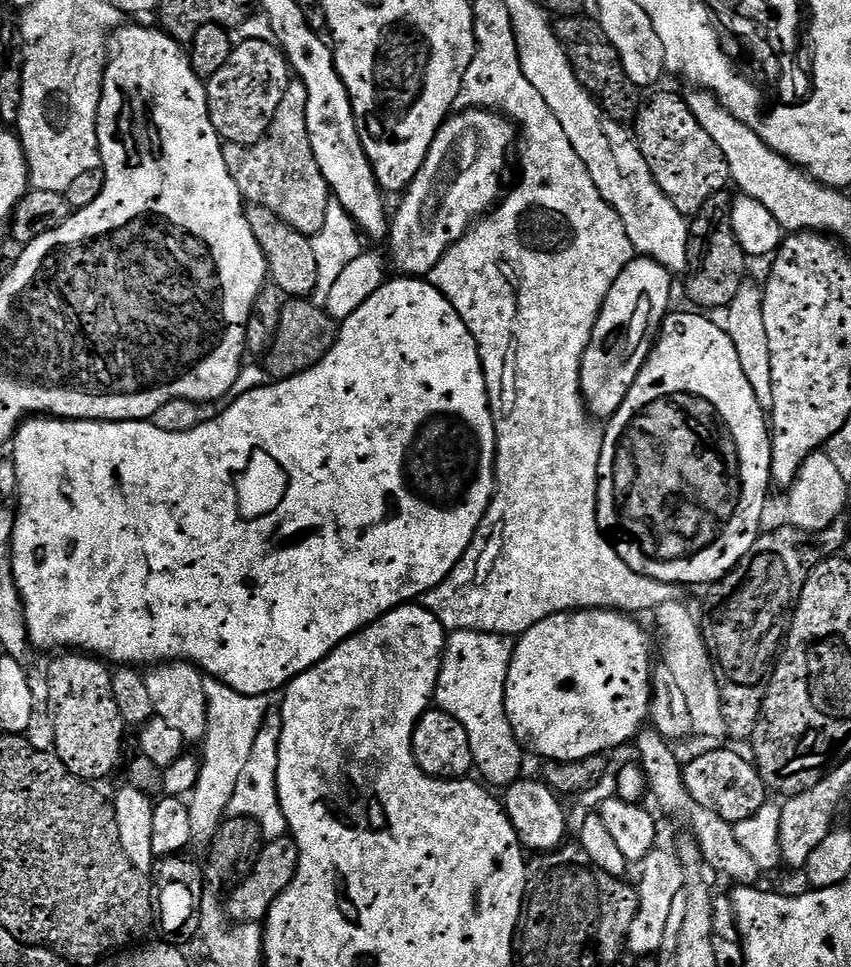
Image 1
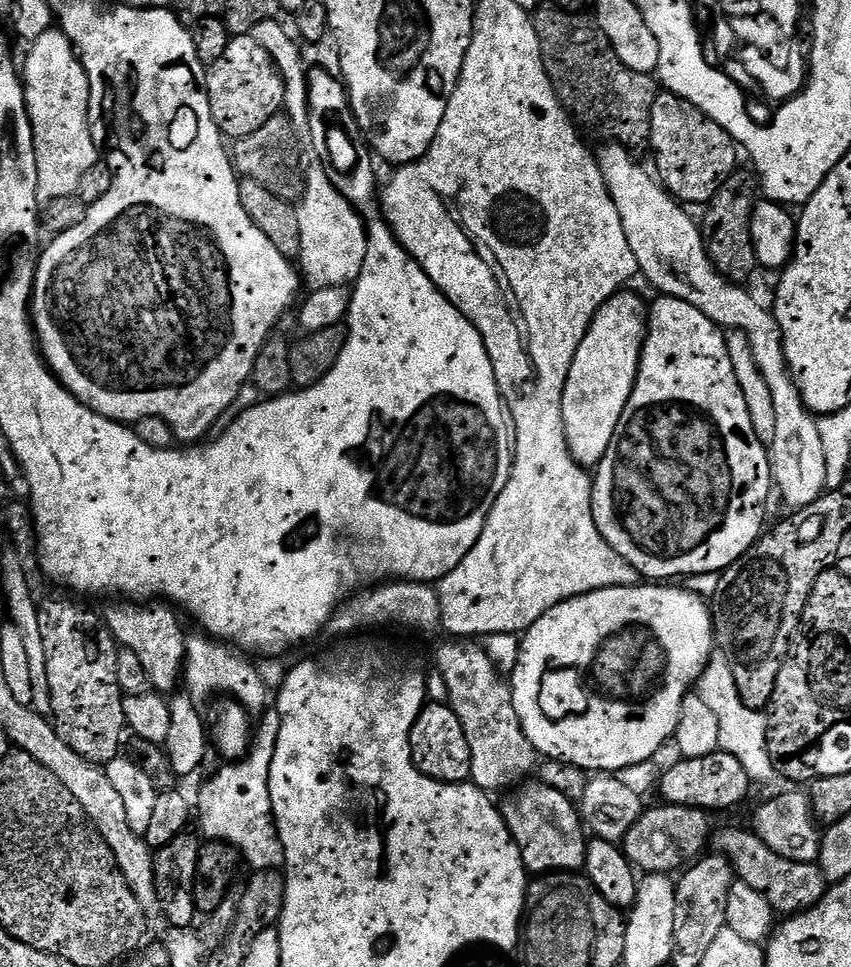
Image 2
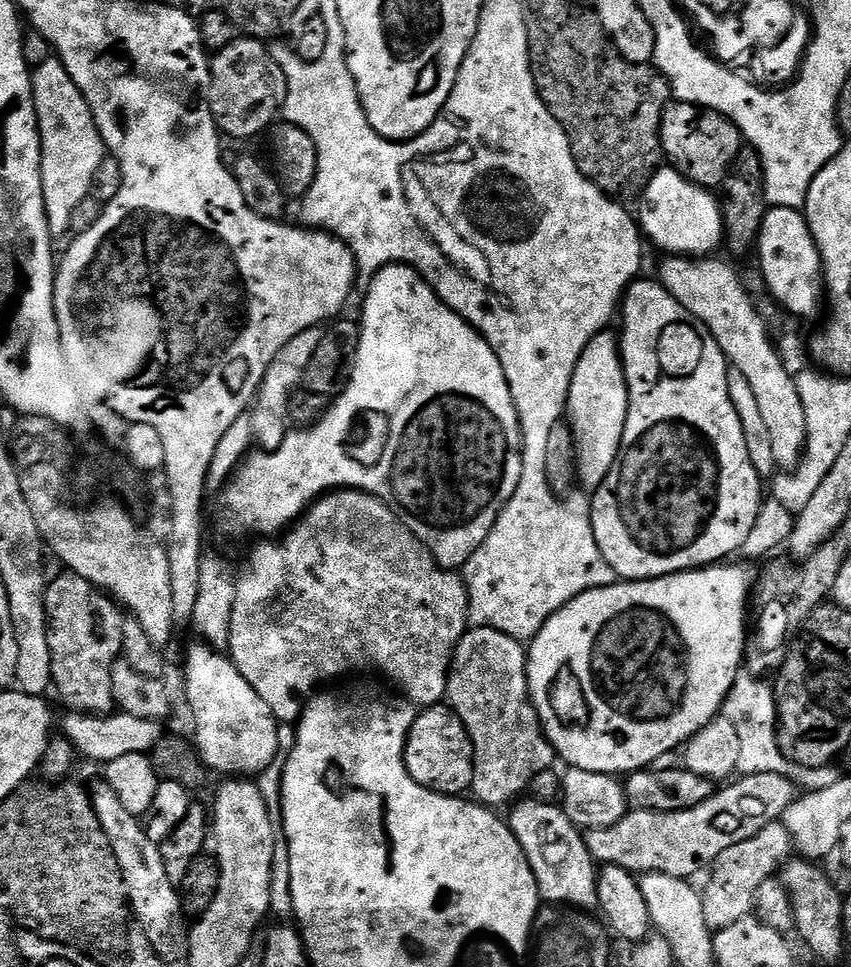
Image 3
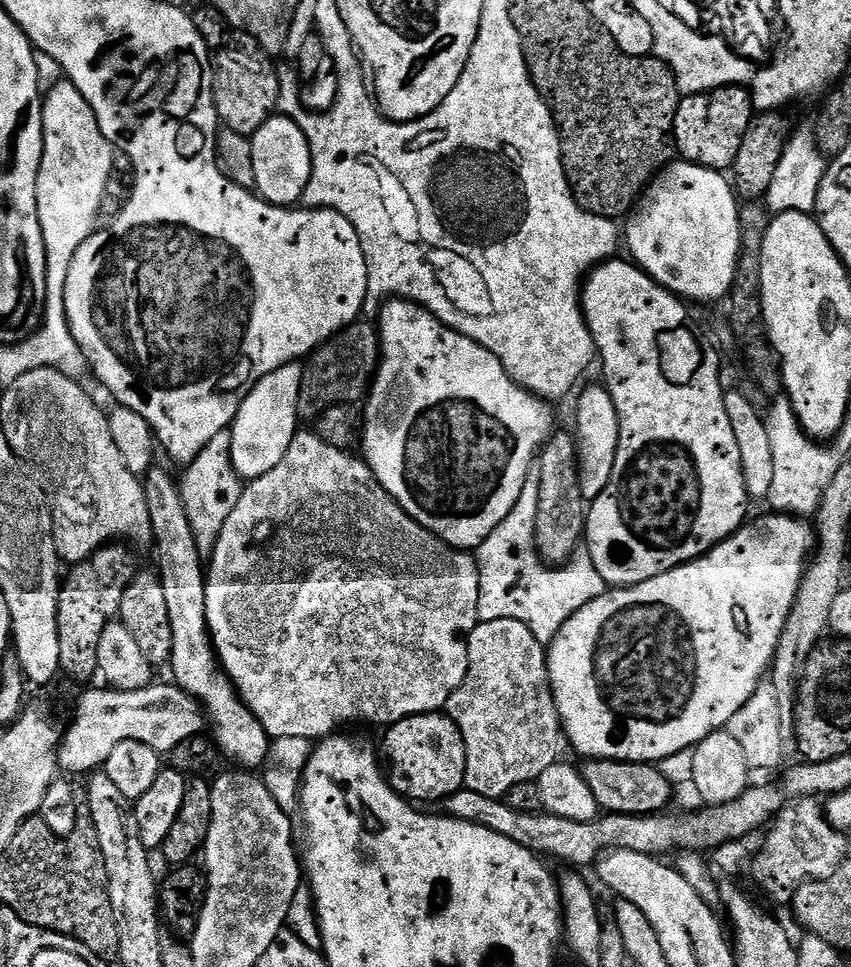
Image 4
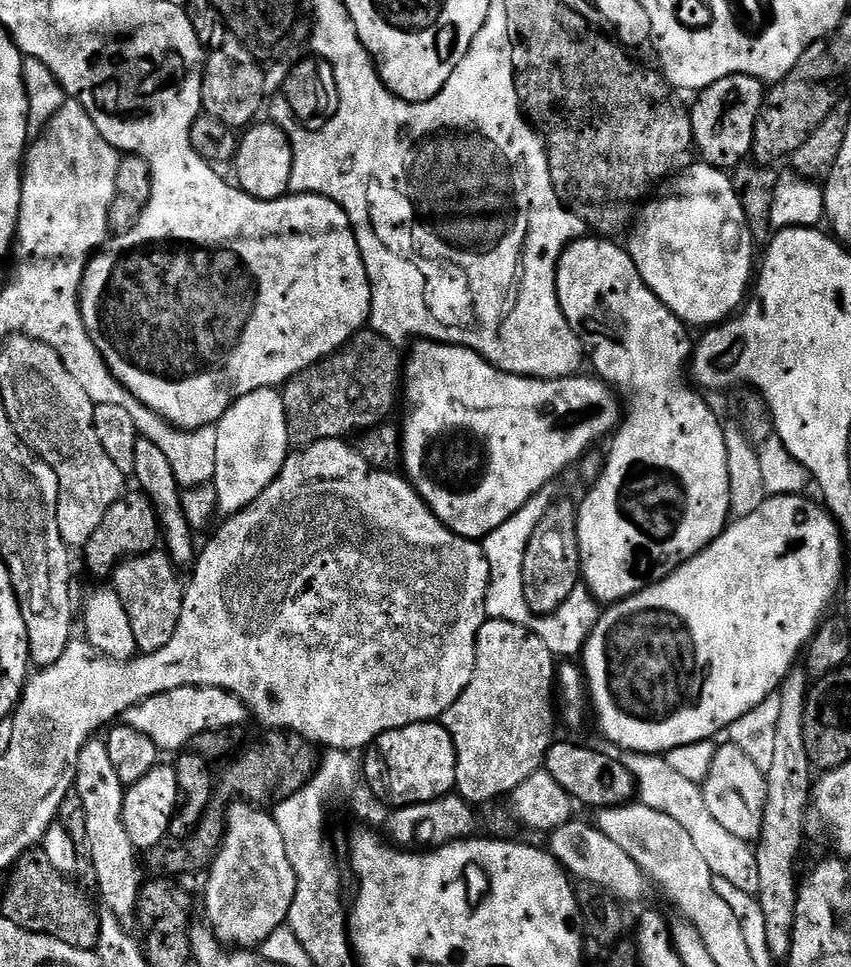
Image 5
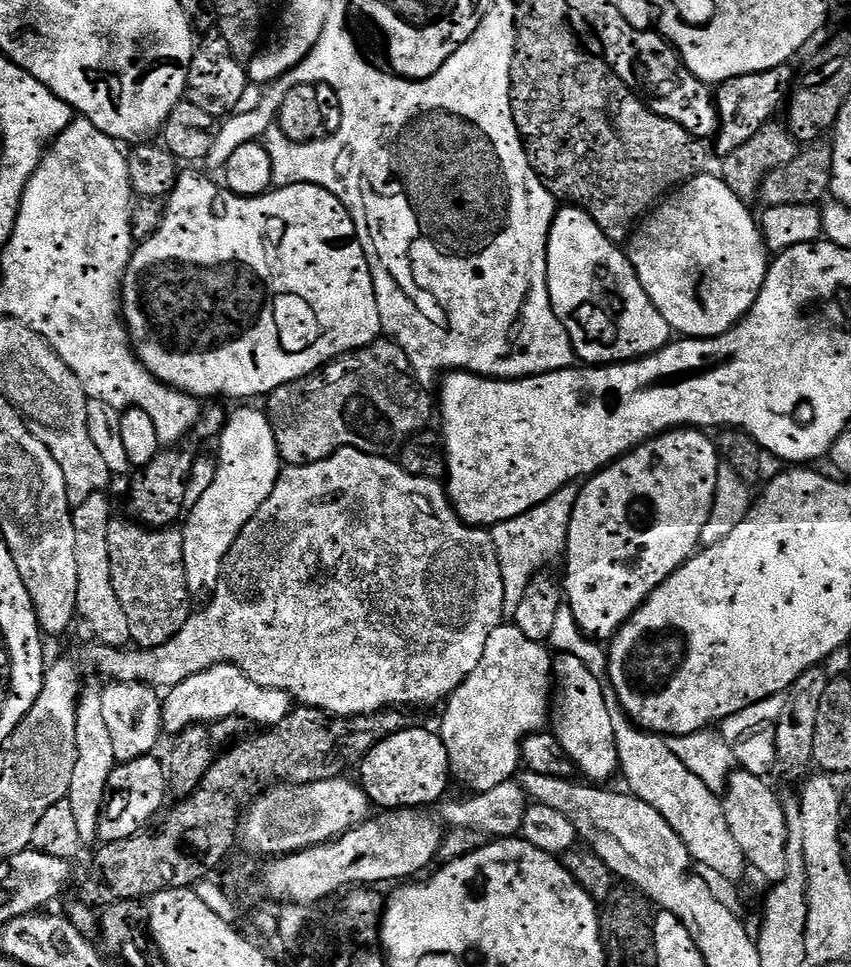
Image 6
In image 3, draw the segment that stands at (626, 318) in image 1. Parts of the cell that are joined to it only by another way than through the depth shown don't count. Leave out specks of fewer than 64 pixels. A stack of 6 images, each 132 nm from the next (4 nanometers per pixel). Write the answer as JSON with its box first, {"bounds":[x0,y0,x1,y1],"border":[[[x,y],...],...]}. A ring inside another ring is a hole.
{"bounds":[566,330,628,494],"border":[[[608,330],[599,332],[586,346],[586,350],[582,350],[582,358],[578,358],[578,366],[574,370],[574,378],[570,382],[570,394],[568,395],[568,407],[566,409],[566,420],[567,423],[572,425],[572,437],[576,443],[576,478],[579,487],[584,487],[588,494],[595,493],[596,489],[602,486],[602,482],[606,482],[606,478],[618,458],[620,443],[622,442],[622,430],[626,426],[626,414],[628,413],[628,383],[624,377],[624,361],[620,359],[620,345],[617,337],[615,335],[611,336],[610,333],[611,331]]]}

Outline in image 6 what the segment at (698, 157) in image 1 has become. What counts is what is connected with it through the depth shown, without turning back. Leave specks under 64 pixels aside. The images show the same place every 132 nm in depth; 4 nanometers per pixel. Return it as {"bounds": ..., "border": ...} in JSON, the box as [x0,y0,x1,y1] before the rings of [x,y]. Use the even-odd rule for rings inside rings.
{"bounds":[714,64,794,158],"border":[[[783,64],[777,68],[771,68],[765,72],[754,74],[742,74],[738,78],[730,78],[715,89],[716,113],[720,116],[720,131],[714,137],[714,148],[721,152],[725,158],[731,157],[738,146],[750,142],[754,134],[762,130],[764,124],[773,119],[776,111],[781,111],[786,97],[794,87],[794,76],[792,80],[791,67]]]}

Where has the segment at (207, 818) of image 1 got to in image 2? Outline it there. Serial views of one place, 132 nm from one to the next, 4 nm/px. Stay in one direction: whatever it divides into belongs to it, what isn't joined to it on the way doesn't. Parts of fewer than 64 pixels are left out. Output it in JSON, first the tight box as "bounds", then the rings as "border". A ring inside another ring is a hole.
{"bounds":[182,634,270,714],"border":[[[207,634],[199,635],[189,635],[184,642],[182,684],[188,687],[186,695],[198,706],[207,705],[213,698],[227,698],[237,700],[249,714],[263,713],[270,704],[270,689],[260,677],[257,665],[252,665],[248,661],[251,659],[245,658],[237,649]]]}

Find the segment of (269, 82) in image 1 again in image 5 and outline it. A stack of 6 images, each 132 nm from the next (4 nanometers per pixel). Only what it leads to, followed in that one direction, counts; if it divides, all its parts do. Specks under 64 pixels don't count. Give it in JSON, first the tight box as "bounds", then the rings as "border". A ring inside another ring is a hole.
{"bounds":[200,42,266,130],"border":[[[239,42],[209,51],[204,61],[204,81],[200,95],[203,111],[233,130],[242,130],[251,125],[257,119],[255,116],[259,114],[260,107],[266,104],[263,92],[265,69],[256,64],[259,64],[257,57],[251,56]]]}

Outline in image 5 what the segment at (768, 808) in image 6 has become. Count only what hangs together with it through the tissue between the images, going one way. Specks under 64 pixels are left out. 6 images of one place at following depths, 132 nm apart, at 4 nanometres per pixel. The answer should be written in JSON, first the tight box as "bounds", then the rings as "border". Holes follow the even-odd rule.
{"bounds":[703,742,768,842],"border":[[[730,742],[717,747],[710,764],[709,774],[703,782],[704,797],[706,798],[706,810],[722,826],[722,830],[734,834],[734,838],[742,838],[749,842],[760,839],[762,830],[762,818],[766,810],[766,790],[768,781],[766,774],[738,750]]]}

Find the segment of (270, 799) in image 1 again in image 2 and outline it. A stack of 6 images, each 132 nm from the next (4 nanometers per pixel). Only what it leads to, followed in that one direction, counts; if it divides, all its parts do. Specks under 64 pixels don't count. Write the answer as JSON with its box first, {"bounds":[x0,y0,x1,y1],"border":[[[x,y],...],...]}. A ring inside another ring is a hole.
{"bounds":[194,706,284,872],"border":[[[274,706],[264,709],[259,717],[260,725],[255,725],[250,747],[243,760],[225,763],[200,788],[196,800],[194,796],[194,812],[200,815],[199,831],[208,840],[223,840],[232,845],[240,853],[243,863],[257,872],[270,872],[279,869],[284,862],[284,847],[272,818],[270,802],[270,762],[274,762],[274,750],[278,746],[278,730],[280,729],[280,711]]]}

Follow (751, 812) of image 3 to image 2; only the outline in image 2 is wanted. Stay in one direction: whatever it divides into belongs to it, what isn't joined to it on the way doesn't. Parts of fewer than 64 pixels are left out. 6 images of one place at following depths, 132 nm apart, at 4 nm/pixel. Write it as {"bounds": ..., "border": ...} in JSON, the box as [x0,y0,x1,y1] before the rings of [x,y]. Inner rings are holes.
{"bounds":[622,804,710,873],"border":[[[664,804],[660,808],[641,811],[638,822],[624,835],[622,851],[633,869],[641,873],[675,873],[675,868],[683,869],[691,865],[705,851],[704,843],[709,843],[710,832],[704,825],[703,811],[695,808],[680,808],[676,804]]]}

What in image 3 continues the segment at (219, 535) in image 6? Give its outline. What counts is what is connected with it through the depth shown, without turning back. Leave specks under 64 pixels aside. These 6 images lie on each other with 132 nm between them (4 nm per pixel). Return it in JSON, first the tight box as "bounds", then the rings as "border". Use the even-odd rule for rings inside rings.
{"bounds":[250,327,324,451],"border":[[[323,327],[302,330],[302,334],[294,334],[294,338],[290,338],[290,342],[286,342],[286,346],[282,346],[282,350],[278,350],[278,354],[274,354],[274,362],[270,362],[270,366],[266,370],[254,401],[254,407],[250,412],[252,438],[263,451],[278,450],[278,446],[282,446],[284,437],[288,435],[290,431],[288,404],[292,401],[293,392],[303,385],[306,366],[310,366],[310,358],[314,358],[314,350],[318,350],[324,333]]]}

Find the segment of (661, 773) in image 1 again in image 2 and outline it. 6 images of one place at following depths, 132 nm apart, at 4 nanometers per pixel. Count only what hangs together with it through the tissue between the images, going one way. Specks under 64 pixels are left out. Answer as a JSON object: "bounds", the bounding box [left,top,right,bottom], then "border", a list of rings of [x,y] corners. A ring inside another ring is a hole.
{"bounds":[714,828,826,914],"border":[[[736,828],[733,832],[720,832],[717,836],[715,833],[714,844],[715,840],[715,851],[719,855],[725,856],[728,863],[732,865],[735,879],[741,880],[746,886],[750,886],[750,890],[756,890],[758,894],[762,894],[766,898],[766,902],[770,902],[773,913],[795,914],[804,912],[808,908],[813,908],[824,896],[826,881],[824,875],[820,873],[819,863],[807,864],[806,862],[794,862],[790,858],[782,858],[782,854],[774,854],[774,850],[770,850],[770,846],[766,846],[752,830],[743,832],[742,829]]]}

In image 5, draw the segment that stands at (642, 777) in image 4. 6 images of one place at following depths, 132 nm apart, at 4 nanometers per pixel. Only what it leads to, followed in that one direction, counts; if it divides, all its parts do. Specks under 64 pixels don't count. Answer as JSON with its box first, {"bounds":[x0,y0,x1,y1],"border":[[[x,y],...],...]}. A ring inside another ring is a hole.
{"bounds":[543,740,636,810],"border":[[[564,740],[561,742],[553,742],[550,750],[544,759],[543,771],[550,774],[550,778],[554,778],[554,782],[558,782],[558,786],[562,786],[562,790],[566,790],[566,794],[572,796],[573,801],[589,804],[592,810],[602,808],[617,808],[620,804],[627,804],[636,796],[636,779],[630,774],[630,770],[625,766],[623,759],[615,760],[612,756],[607,756],[604,752],[595,752],[592,748],[579,748],[576,744]]]}

